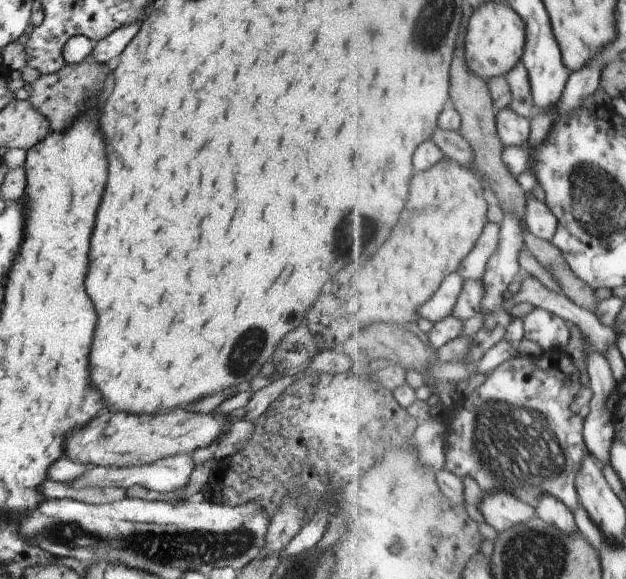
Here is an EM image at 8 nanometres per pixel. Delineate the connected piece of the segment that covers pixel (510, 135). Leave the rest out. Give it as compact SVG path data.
M503 108L497 113L497 126L500 140L505 147L522 146L530 138L530 121L512 108Z

